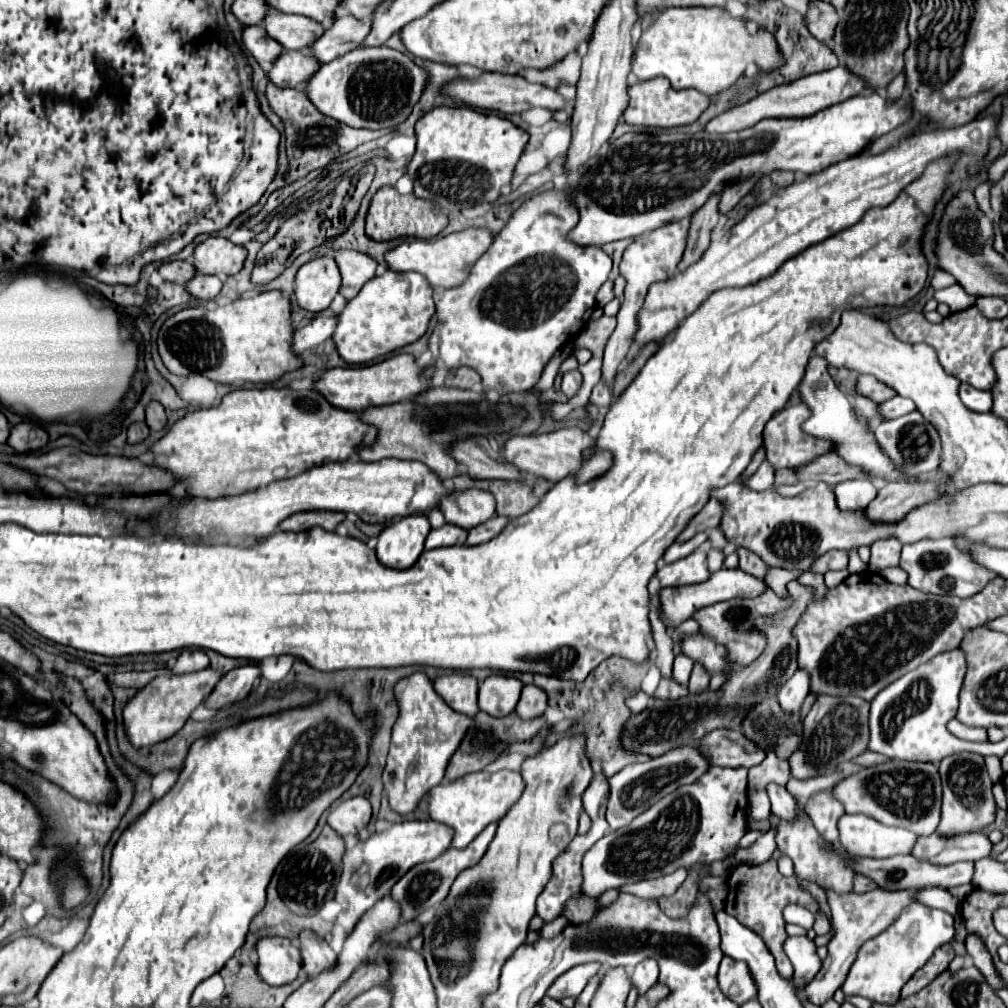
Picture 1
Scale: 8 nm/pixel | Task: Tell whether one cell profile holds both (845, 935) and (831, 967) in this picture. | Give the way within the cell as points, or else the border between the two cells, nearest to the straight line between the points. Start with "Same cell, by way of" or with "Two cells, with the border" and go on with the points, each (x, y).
Same cell, by way of (842, 952)

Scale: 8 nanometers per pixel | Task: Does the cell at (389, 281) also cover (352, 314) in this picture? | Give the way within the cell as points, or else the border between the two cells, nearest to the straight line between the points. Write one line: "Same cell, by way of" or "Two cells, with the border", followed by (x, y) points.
Same cell, by way of (372, 289)

